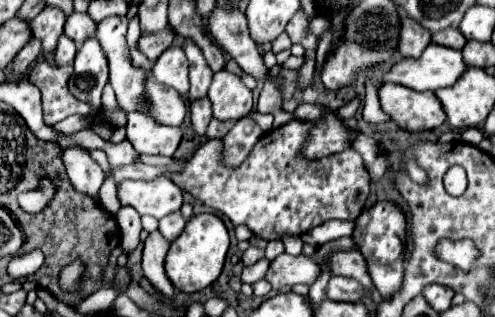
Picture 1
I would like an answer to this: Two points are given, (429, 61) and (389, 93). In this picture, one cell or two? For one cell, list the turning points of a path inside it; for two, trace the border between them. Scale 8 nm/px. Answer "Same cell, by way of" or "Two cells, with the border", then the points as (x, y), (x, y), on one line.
Two cells, with the border (384, 83), (401, 84), (402, 86), (407, 86), (408, 88), (417, 91), (434, 92)

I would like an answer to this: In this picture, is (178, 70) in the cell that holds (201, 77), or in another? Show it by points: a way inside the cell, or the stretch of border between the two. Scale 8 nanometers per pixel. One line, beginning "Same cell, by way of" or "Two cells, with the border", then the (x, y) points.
Two cells, with the border (182, 48), (189, 62), (190, 89), (189, 97), (187, 99)

